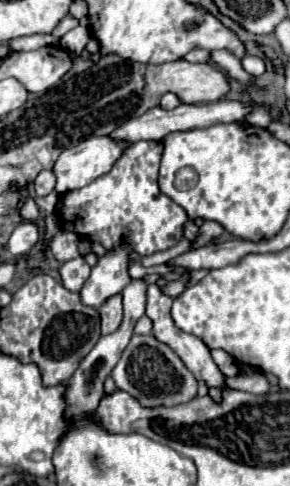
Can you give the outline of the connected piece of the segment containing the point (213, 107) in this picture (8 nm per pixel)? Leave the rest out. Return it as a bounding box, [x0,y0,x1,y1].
[112,101,250,141]

